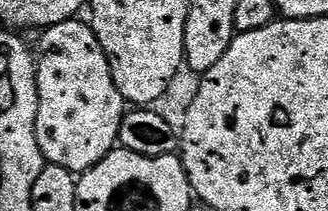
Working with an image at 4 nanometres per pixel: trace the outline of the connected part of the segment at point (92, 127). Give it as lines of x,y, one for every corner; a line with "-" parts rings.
68,20
47,28
36,45
39,91
36,136
48,163
79,177
117,150
126,101
114,85
112,70
91,24

